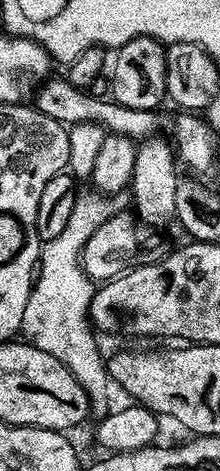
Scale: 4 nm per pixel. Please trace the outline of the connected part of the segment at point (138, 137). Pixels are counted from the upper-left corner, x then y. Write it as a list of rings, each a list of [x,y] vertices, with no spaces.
[[[57,76],[48,79],[37,91],[34,99],[34,107],[47,117],[53,118],[64,126],[77,124],[98,124],[112,135],[129,137],[136,142],[145,141],[158,133],[159,122],[154,111],[133,110],[131,107],[123,107],[110,99],[91,96],[92,93],[84,89],[74,87],[66,77]]]

